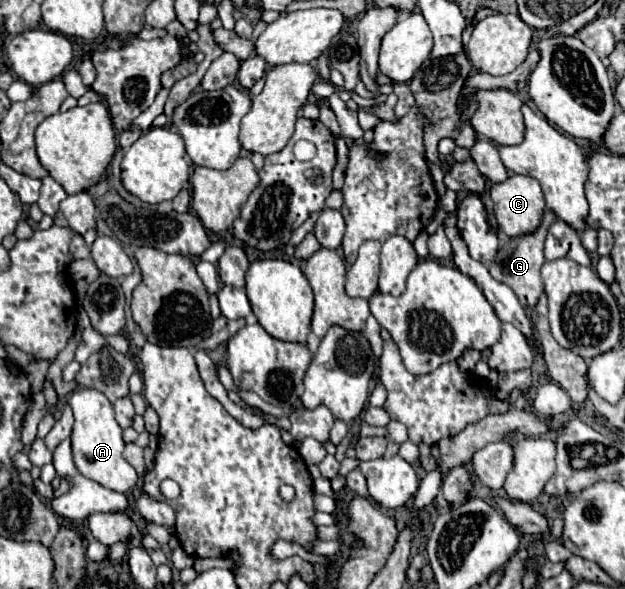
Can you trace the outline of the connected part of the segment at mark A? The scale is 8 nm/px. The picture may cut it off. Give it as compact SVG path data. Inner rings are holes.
M77 388L71 394L69 400L73 414L75 414L75 424L73 424L73 458L77 470L87 476L89 480L95 480L97 484L115 490L115 492L129 492L137 484L137 472L135 468L123 458L123 448L125 442L121 438L123 430L115 420L115 412L111 402L99 392L91 388Z

